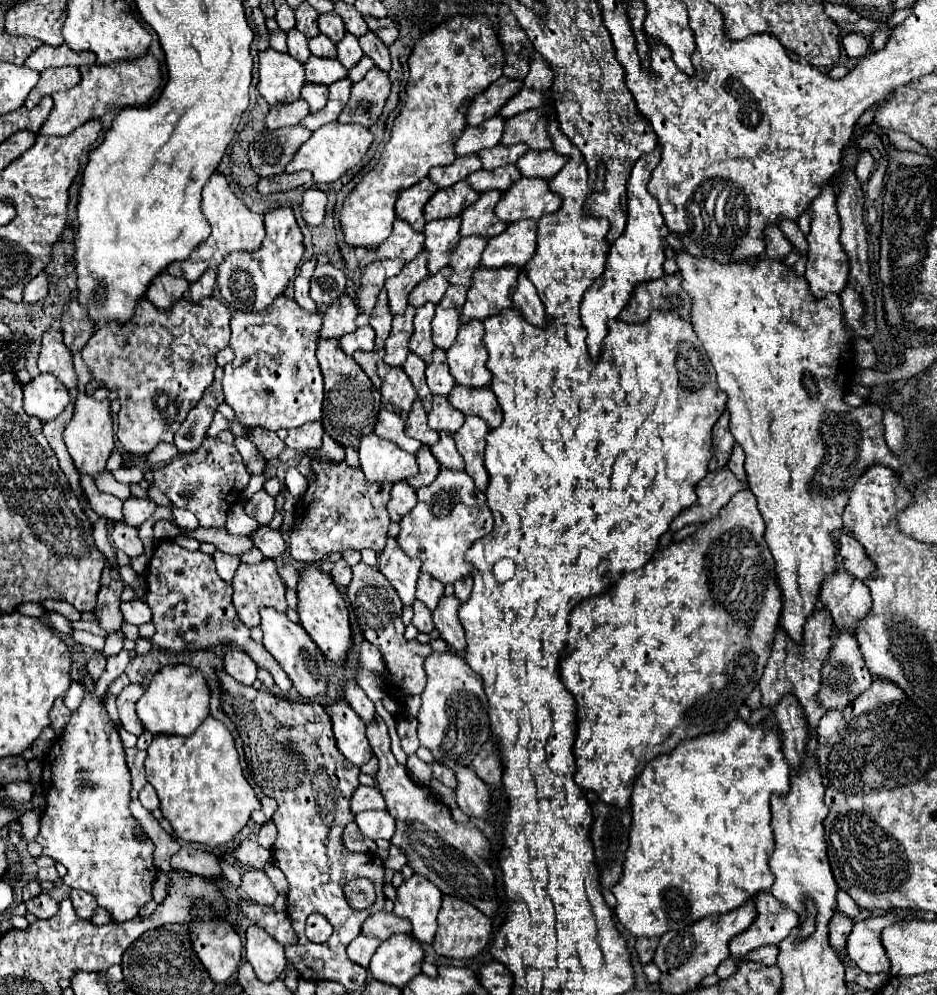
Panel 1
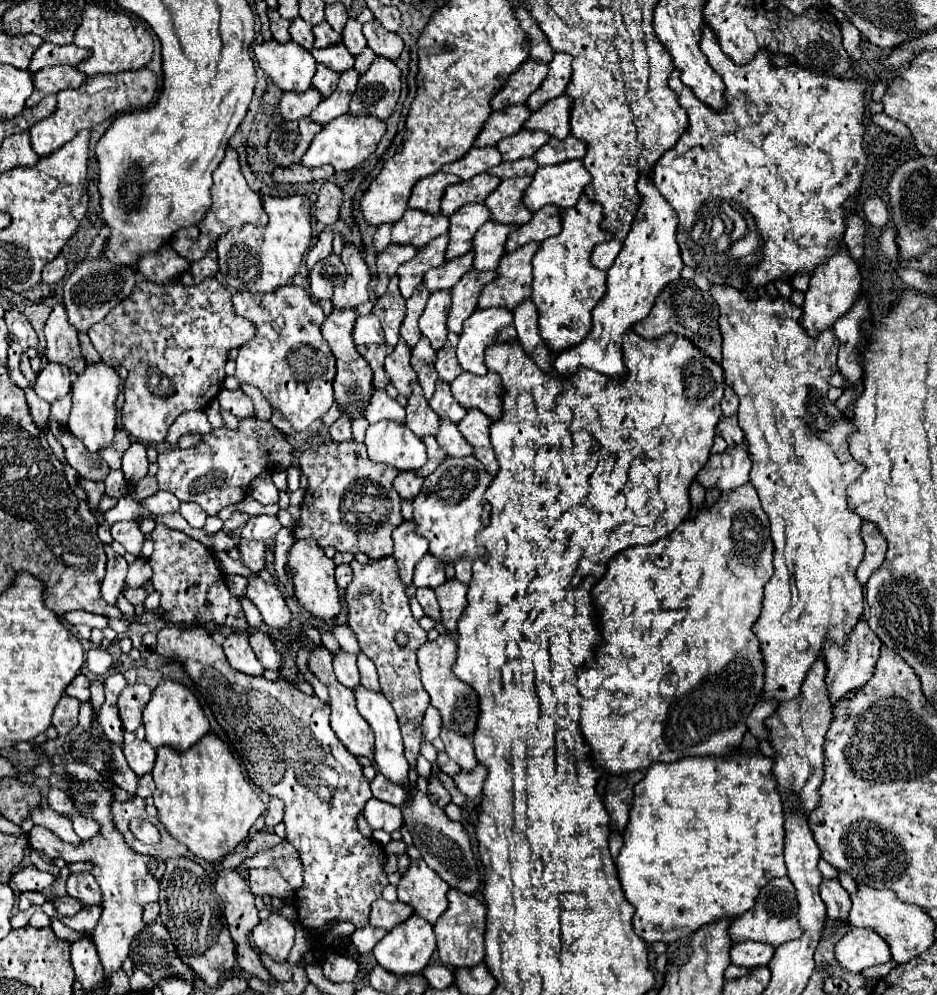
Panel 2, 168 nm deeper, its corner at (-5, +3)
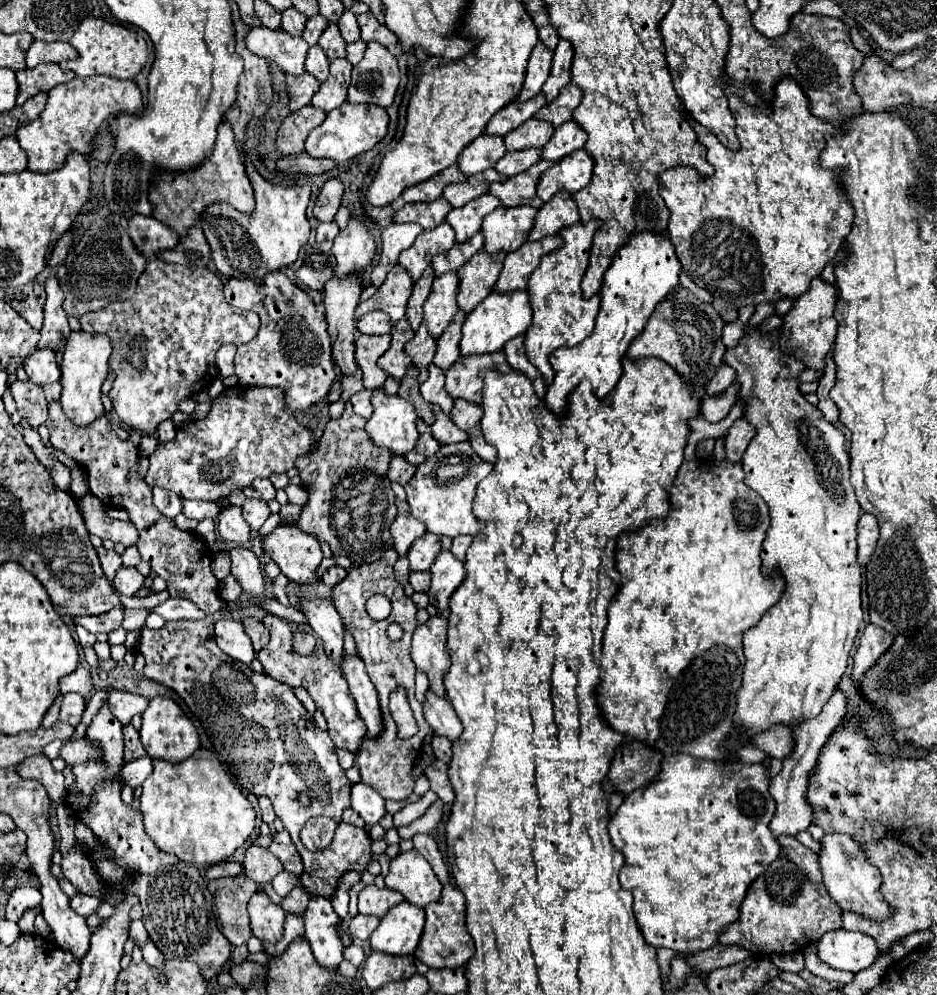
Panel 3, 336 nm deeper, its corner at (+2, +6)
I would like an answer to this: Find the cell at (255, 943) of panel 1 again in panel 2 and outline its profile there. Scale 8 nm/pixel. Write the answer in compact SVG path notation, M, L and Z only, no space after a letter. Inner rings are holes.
M275 908L271 910L269 918L261 920L253 928L253 944L257 950L267 952L275 962L283 962L293 948L293 936L295 936L295 926L289 922L281 912Z

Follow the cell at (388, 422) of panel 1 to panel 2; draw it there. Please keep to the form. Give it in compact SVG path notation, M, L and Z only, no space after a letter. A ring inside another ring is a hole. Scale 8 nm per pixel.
M375 390L365 408L365 418L369 424L375 424L379 420L405 422L405 408L399 406L399 402L391 398L385 390Z

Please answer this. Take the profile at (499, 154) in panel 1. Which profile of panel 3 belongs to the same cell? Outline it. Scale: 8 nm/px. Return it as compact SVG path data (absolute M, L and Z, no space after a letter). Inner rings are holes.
M530 119L524 125L510 131L504 137L504 145L506 145L506 151L520 151L520 149L530 149L530 147L542 149L548 143L548 139L552 137L552 133L554 133L552 125Z

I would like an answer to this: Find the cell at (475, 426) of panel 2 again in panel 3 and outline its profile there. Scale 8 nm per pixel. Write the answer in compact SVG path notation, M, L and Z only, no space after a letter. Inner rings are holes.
M456 399L452 413L450 413L452 421L468 433L470 437L470 445L472 449L488 463L496 463L496 449L492 445L486 443L486 439L482 437L482 429L480 429L480 419L482 419L482 407L480 405L472 405L464 399Z

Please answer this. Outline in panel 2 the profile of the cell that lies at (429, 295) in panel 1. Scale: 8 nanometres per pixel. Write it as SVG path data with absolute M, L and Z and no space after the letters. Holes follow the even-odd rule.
M467 252L459 258L453 258L453 260L447 260L443 262L441 266L437 268L431 268L425 272L423 276L423 284L427 286L429 292L437 292L437 290L451 290L459 280L461 276L471 270L473 266L473 252Z

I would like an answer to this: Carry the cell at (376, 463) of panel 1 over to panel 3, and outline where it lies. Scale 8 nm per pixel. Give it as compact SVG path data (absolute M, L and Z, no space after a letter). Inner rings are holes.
M376 389L372 395L374 415L366 421L366 433L376 447L388 449L392 455L406 455L416 447L416 413L410 401L384 395Z

